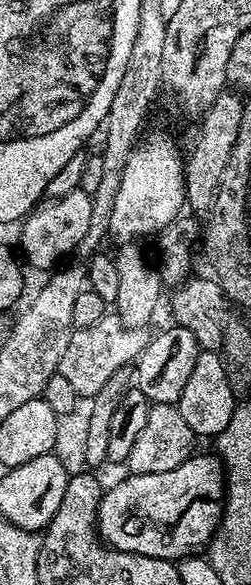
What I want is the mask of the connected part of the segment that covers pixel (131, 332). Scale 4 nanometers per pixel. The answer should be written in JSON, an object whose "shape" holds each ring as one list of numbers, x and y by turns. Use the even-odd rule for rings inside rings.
{"shape":[[108,312,101,320,97,320,97,324,72,329,57,373,69,380,80,399,90,400,101,390,105,380,113,376,113,372,124,369,138,359,139,353,147,347,149,341,148,335,143,333,142,329,126,326,118,314]]}

